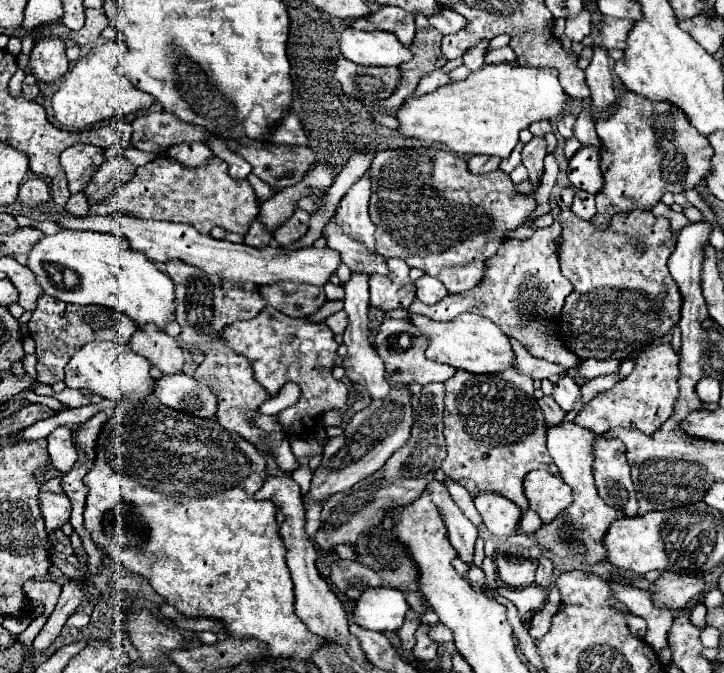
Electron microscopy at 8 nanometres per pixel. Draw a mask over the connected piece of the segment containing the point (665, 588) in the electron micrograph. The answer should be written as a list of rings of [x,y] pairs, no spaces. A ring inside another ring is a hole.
[[[666,572],[650,592],[654,594],[656,606],[684,608],[694,596],[706,594],[706,586],[708,584],[704,582],[704,578],[678,574],[678,572]]]

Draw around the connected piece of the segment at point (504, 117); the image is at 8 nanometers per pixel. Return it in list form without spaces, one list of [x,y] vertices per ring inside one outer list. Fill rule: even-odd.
[[[488,64],[470,72],[466,80],[450,82],[430,94],[410,96],[398,110],[400,126],[396,132],[404,138],[432,140],[460,156],[500,156],[508,158],[518,142],[518,132],[532,122],[560,116],[568,98],[558,82],[554,68],[522,68],[518,64]]]

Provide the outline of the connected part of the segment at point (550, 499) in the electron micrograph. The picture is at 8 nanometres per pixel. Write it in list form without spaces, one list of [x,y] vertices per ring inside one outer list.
[[[544,470],[530,472],[524,478],[524,492],[530,502],[530,508],[542,518],[542,522],[552,522],[572,504],[572,488],[554,474]]]

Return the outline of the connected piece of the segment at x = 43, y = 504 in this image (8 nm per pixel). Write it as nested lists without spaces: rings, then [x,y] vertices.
[[[40,490],[38,500],[40,500],[40,510],[42,510],[42,516],[46,520],[48,532],[60,528],[70,518],[68,516],[68,512],[70,512],[70,500],[68,500],[68,496],[64,492],[54,494],[54,492]]]

